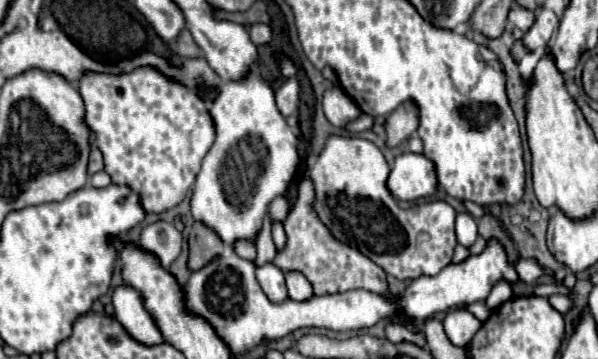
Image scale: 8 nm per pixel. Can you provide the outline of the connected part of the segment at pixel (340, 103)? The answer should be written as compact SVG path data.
M332 86L324 94L324 112L334 126L344 126L348 120L354 120L356 116L360 116L358 106L340 86Z

